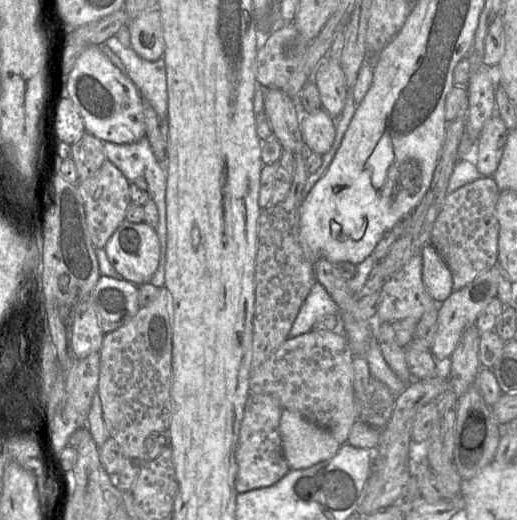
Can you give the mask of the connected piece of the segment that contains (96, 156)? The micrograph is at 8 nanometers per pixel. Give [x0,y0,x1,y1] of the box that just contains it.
[72,132,107,181]

